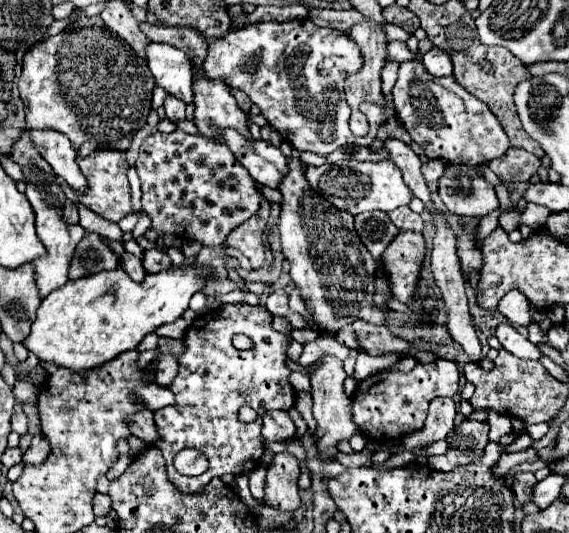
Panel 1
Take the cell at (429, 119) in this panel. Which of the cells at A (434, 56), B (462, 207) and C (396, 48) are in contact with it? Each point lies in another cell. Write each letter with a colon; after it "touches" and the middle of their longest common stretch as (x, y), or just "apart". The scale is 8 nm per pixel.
A: touches (429, 72)
B: touches (459, 164)
C: touches (410, 59)

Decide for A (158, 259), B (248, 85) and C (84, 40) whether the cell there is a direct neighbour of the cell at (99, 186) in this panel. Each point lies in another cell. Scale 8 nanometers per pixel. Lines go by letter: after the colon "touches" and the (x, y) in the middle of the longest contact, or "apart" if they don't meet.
A: apart
B: apart
C: touches (101, 150)

